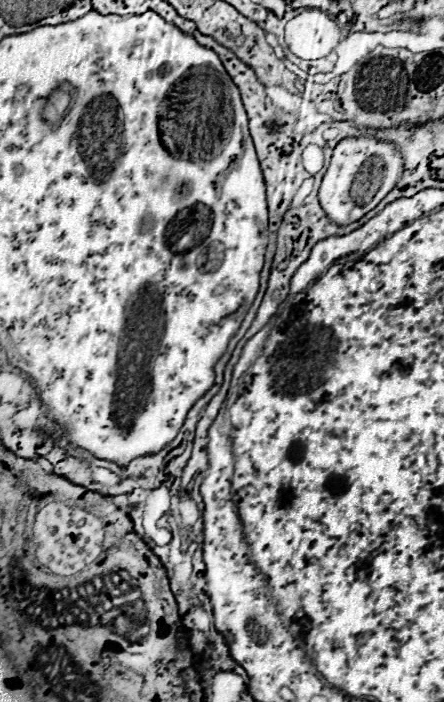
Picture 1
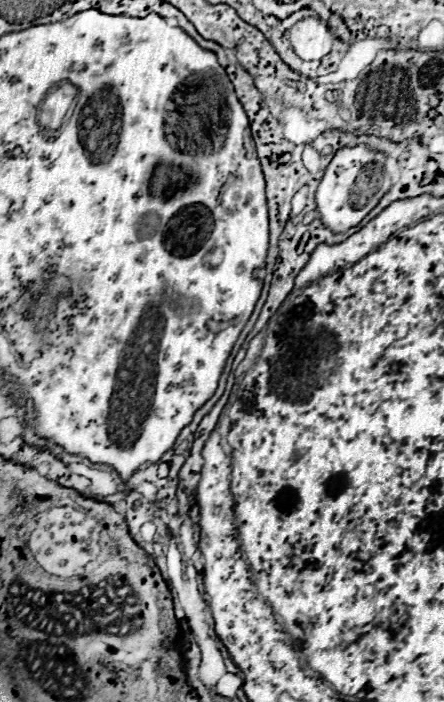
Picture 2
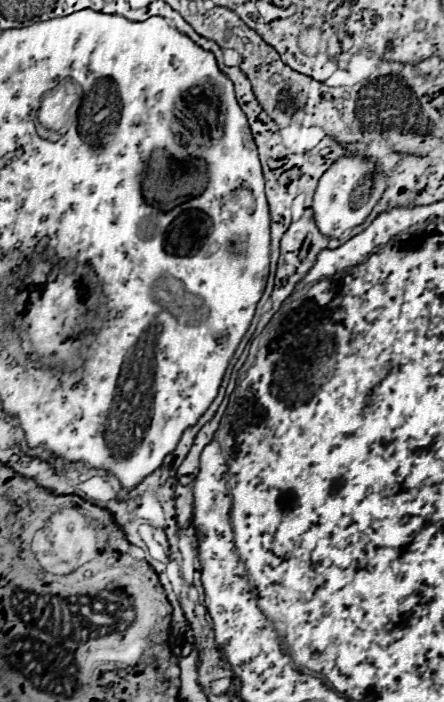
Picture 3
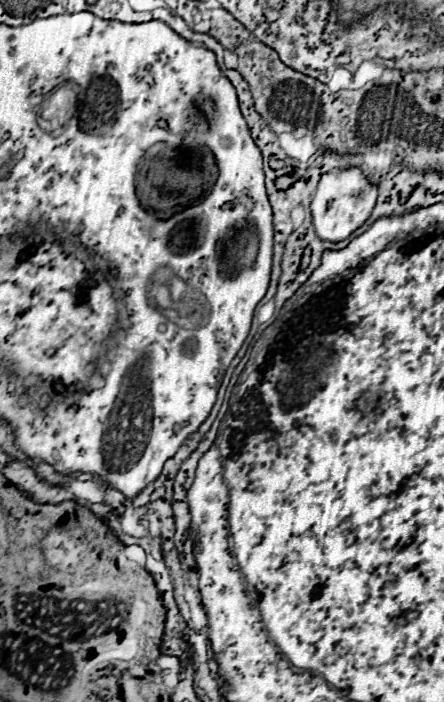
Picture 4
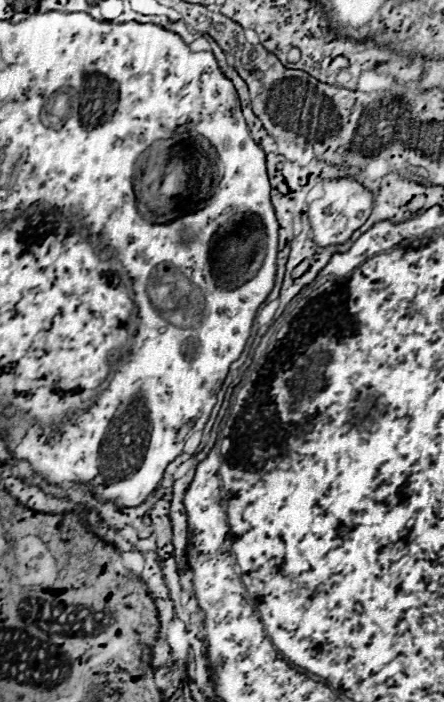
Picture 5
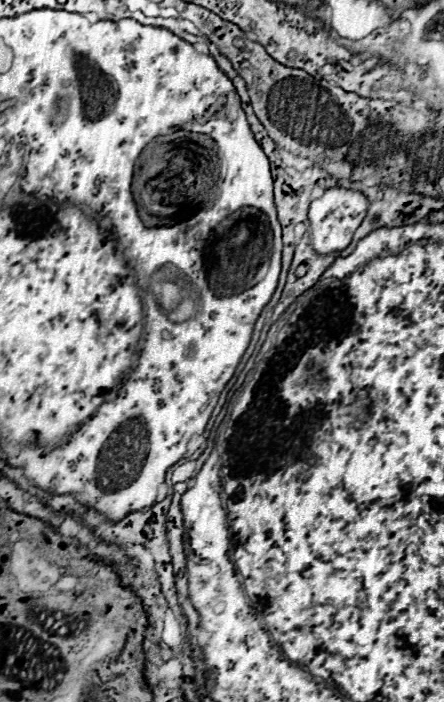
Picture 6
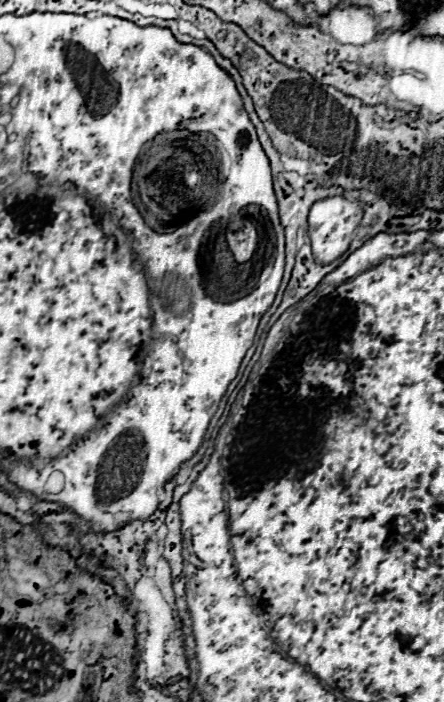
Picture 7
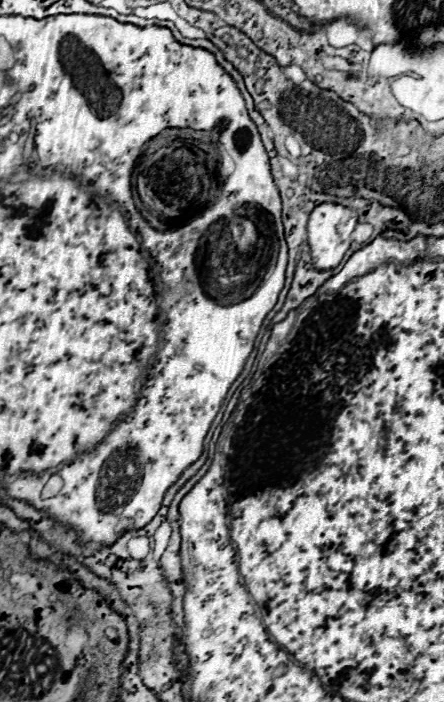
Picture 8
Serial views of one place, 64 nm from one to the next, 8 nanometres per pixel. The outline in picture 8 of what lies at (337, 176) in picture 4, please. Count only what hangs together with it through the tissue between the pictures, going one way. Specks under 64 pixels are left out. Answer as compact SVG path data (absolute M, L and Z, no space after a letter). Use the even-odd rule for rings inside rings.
M320 204L308 220L308 244L312 266L320 270L336 268L352 244L358 214L340 204Z

